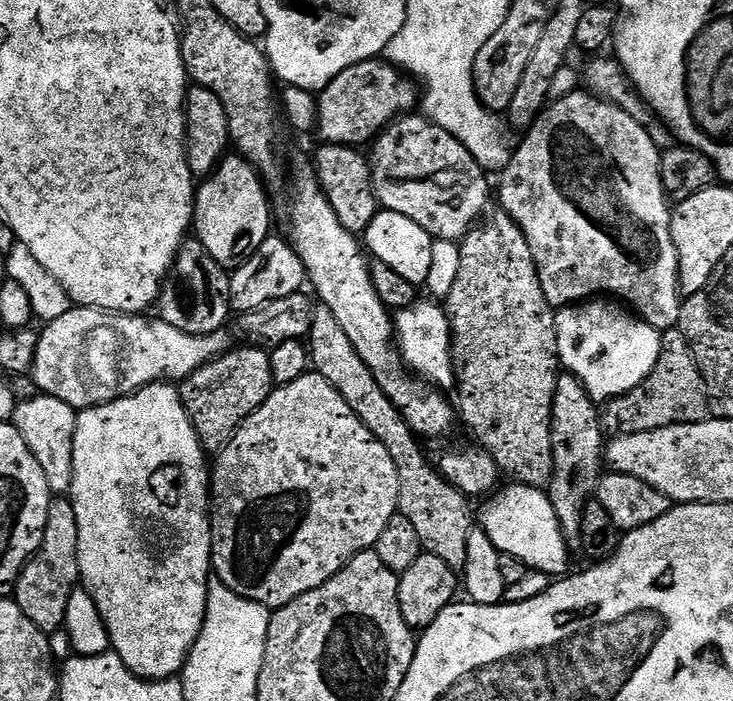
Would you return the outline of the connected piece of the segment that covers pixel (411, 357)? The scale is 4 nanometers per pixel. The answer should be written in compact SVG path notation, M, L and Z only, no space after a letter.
M424 298L408 308L399 309L394 316L394 336L398 341L403 363L417 377L440 390L455 389L456 366L452 363L452 327L448 323L447 311L439 303Z

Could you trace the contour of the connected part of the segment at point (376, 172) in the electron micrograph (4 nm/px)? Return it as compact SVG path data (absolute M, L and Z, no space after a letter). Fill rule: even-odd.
M405 114L392 121L379 133L370 151L372 186L377 203L385 210L398 212L412 218L433 239L460 241L487 213L490 186L487 171L478 166L477 160L449 131L443 130L422 114Z

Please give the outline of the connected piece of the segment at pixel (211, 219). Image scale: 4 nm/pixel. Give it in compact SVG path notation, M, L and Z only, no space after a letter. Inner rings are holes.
M239 154L225 155L220 165L197 187L194 213L195 239L210 250L210 258L225 270L243 266L270 235L272 212L268 209L265 181L256 167ZM204 184L204 185L203 185Z

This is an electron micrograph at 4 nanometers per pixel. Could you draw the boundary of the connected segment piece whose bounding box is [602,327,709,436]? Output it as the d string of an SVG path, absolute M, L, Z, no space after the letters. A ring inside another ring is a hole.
M675 327L663 333L660 357L652 373L641 384L634 386L634 390L621 396L615 396L613 400L607 401L603 405L602 424L609 433L629 436L675 424L696 424L708 415L708 394L700 373L700 367L696 365L696 355L693 354L692 345L684 337L684 333L680 331L679 327Z

